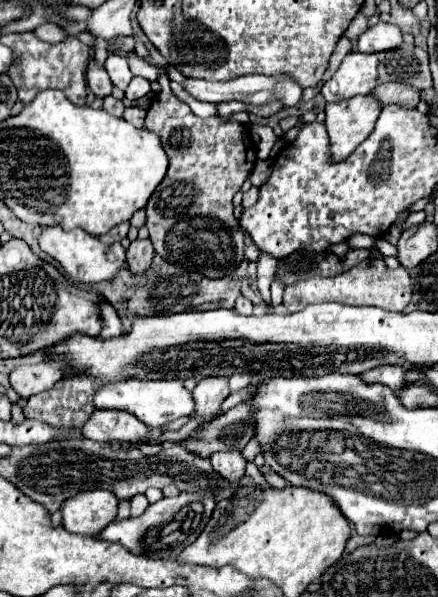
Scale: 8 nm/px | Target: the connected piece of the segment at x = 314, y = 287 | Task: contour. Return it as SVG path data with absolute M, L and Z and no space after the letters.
M374 257L368 261L362 261L354 269L340 273L336 277L312 277L306 281L298 281L294 285L286 285L284 289L284 307L288 313L302 311L306 305L312 303L326 303L326 301L336 301L344 305L372 305L380 307L386 311L402 311L412 297L412 287L410 287L410 277L404 267L390 269L386 267L382 257Z

